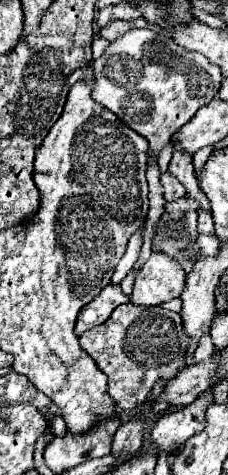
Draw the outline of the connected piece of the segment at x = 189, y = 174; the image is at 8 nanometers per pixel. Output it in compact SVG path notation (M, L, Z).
M174 152L170 160L170 168L168 172L178 178L182 182L182 186L186 188L186 198L192 198L198 202L198 210L210 212L210 202L206 198L206 194L202 192L196 176L194 176L194 168L192 168L192 156Z

